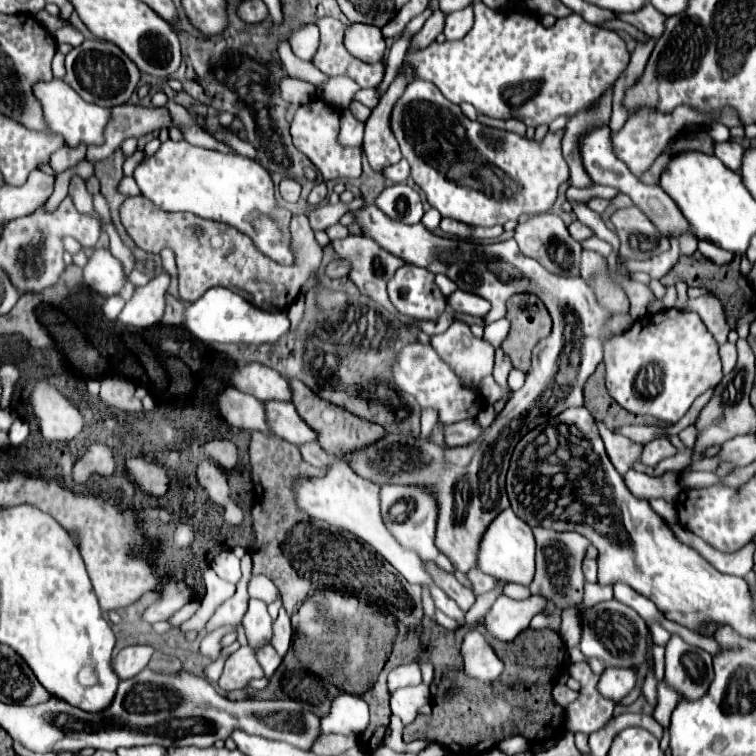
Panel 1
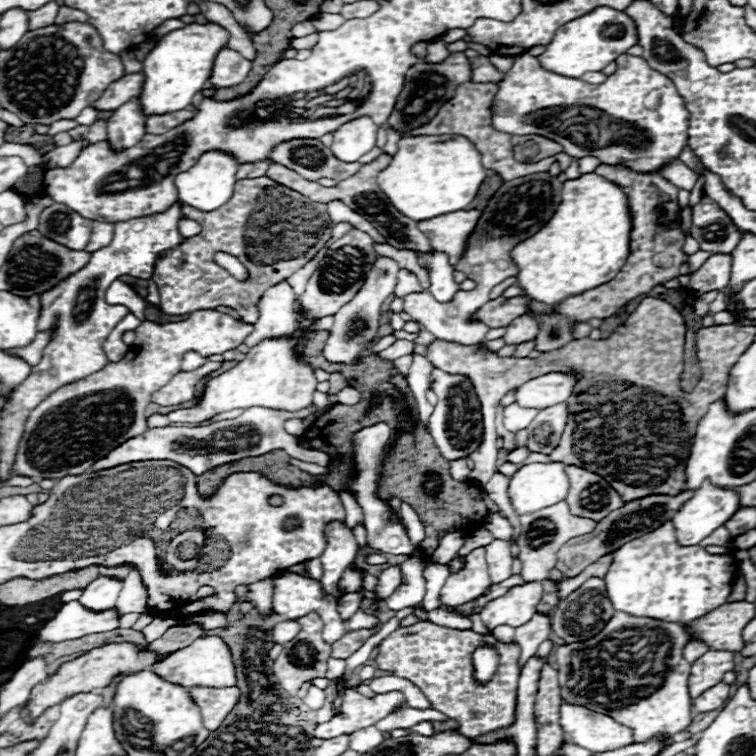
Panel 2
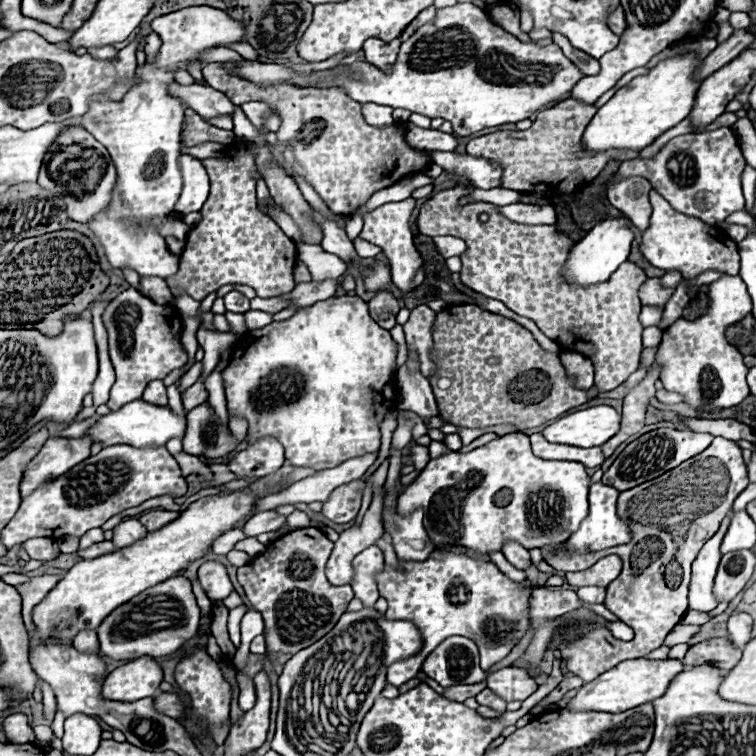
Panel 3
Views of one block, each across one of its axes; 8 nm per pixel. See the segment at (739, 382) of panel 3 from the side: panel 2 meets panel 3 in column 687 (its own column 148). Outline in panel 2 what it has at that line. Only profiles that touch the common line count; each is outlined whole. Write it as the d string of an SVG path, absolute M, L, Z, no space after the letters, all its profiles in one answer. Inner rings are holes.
M198 310L192 312L188 320L164 326L144 320L136 328L132 348L120 362L72 386L60 388L32 410L24 426L24 438L20 438L20 446L16 448L12 474L52 480L84 474L110 450L148 430L148 416L144 412L150 404L150 396L180 372L184 352L196 350L202 356L224 354L238 348L252 330L254 324L246 324L216 310Z

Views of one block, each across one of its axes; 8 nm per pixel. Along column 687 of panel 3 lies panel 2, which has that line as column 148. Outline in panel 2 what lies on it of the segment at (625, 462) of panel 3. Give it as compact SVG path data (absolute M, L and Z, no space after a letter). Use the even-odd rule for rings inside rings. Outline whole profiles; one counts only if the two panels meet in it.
M310 406L306 410L300 412L282 412L282 410L268 410L268 408L248 408L242 412L242 416L234 418L234 420L222 420L222 422L214 422L208 426L164 426L164 428L152 428L146 430L144 434L130 438L128 442L120 444L116 450L112 450L106 458L100 458L98 462L92 464L90 472L98 472L98 470L108 470L108 468L116 468L120 464L126 462L142 462L142 460L174 460L182 466L186 466L188 470L192 470L196 476L222 466L222 464L230 464L242 458L250 458L250 456L260 456L272 450L284 450L288 456L304 460L304 462L316 462L320 466L328 466L330 464L330 456L320 452L320 450L300 450L296 446L296 442L284 432L284 420L286 418L304 418L310 412L318 412L316 406Z

